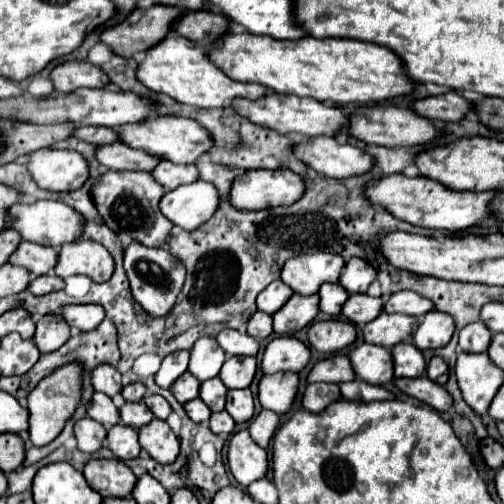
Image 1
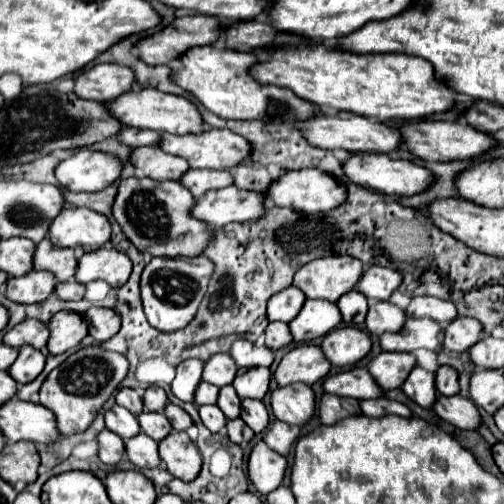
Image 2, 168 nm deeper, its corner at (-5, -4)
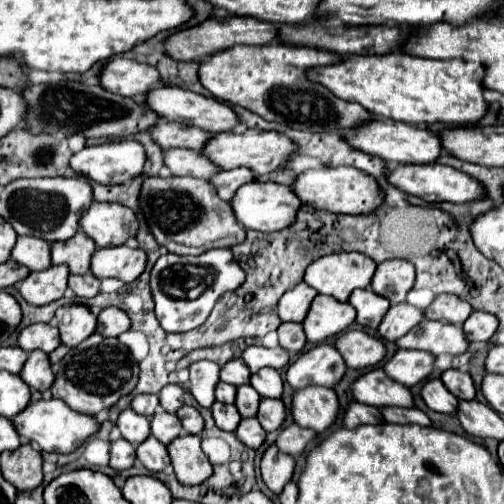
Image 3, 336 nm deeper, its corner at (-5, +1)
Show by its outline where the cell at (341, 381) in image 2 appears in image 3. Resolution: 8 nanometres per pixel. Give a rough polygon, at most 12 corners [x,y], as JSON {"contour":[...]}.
{"contour":[[373,369],[353,383],[359,403],[415,407],[405,385]]}

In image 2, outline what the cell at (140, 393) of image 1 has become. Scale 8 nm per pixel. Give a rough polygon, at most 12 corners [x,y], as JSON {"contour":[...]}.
{"contour":[[151,386],[143,394],[143,408],[161,412],[165,390]]}

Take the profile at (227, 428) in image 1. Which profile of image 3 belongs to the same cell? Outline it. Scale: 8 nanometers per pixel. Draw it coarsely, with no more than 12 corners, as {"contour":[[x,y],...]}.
{"contour":[[243,419],[237,437],[251,449],[259,449],[267,431],[259,421]]}

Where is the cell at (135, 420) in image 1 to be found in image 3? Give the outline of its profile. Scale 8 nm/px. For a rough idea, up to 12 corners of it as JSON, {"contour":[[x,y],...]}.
{"contour":[[155,413],[151,433],[169,445],[183,433],[177,415]]}

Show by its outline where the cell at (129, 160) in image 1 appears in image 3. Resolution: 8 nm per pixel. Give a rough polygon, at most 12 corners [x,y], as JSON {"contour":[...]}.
{"contour":[[191,149],[165,151],[173,175],[209,181],[219,165]]}

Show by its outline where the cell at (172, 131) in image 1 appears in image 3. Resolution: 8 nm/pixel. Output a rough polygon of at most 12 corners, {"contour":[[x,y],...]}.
{"contour":[[277,131],[219,133],[203,153],[221,169],[265,175],[297,145]]}

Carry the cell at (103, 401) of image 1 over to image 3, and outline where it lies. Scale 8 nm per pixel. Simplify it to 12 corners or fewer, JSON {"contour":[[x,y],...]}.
{"contour":[[125,409],[117,427],[121,435],[139,445],[151,435],[149,421]]}

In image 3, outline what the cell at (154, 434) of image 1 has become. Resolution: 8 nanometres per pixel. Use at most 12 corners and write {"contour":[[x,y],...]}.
{"contour":[[183,433],[167,445],[183,485],[201,485],[213,467],[199,435]]}

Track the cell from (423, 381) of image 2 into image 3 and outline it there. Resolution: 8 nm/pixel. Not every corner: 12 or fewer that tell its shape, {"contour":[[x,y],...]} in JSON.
{"contour":[[439,379],[421,391],[429,409],[455,415],[459,399]]}

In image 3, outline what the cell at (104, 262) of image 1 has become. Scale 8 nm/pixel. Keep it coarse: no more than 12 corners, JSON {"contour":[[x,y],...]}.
{"contour":[[141,247],[95,251],[91,273],[99,279],[135,281],[147,265]]}

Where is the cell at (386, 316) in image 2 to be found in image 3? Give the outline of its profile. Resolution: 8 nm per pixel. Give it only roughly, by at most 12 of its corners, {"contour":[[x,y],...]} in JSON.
{"contour":[[409,303],[391,305],[379,325],[379,335],[397,341],[423,317]]}

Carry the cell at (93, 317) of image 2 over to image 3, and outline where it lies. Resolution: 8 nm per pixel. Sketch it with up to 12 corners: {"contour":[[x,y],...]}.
{"contour":[[107,307],[99,313],[97,331],[119,337],[131,327],[125,311]]}

